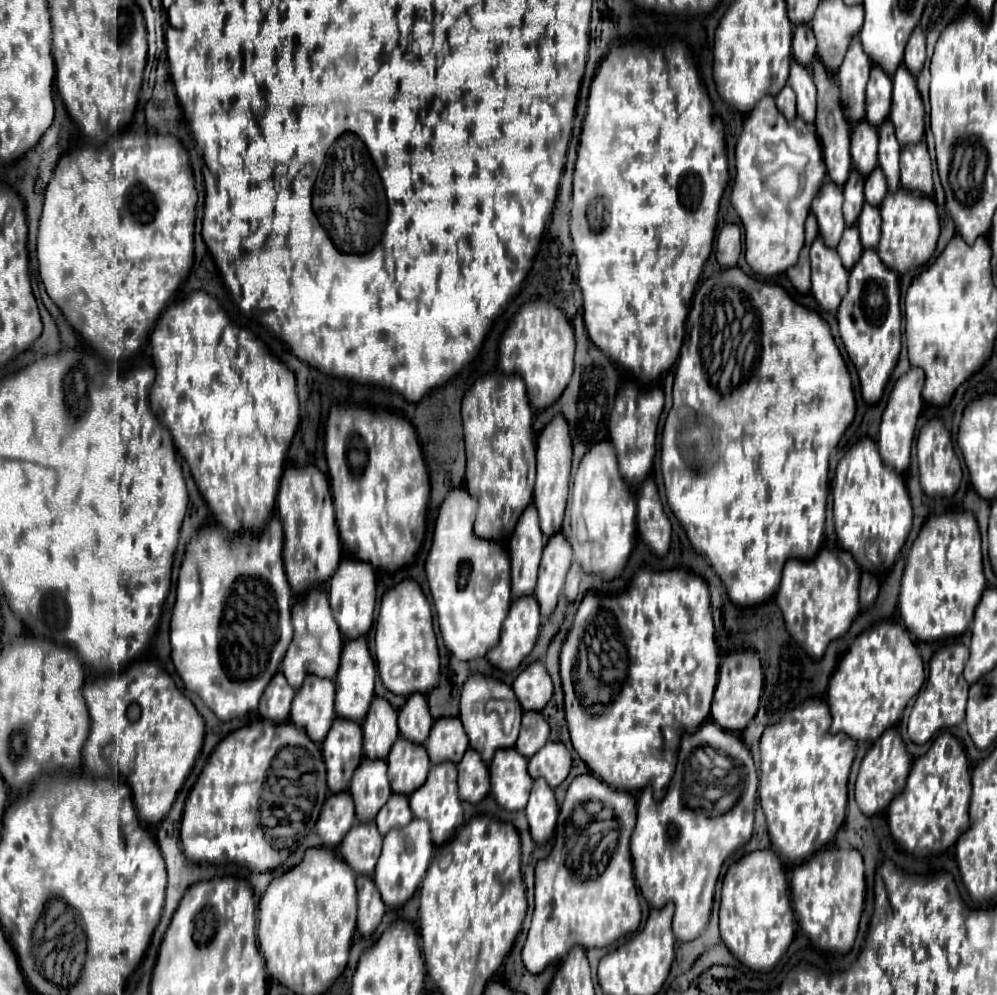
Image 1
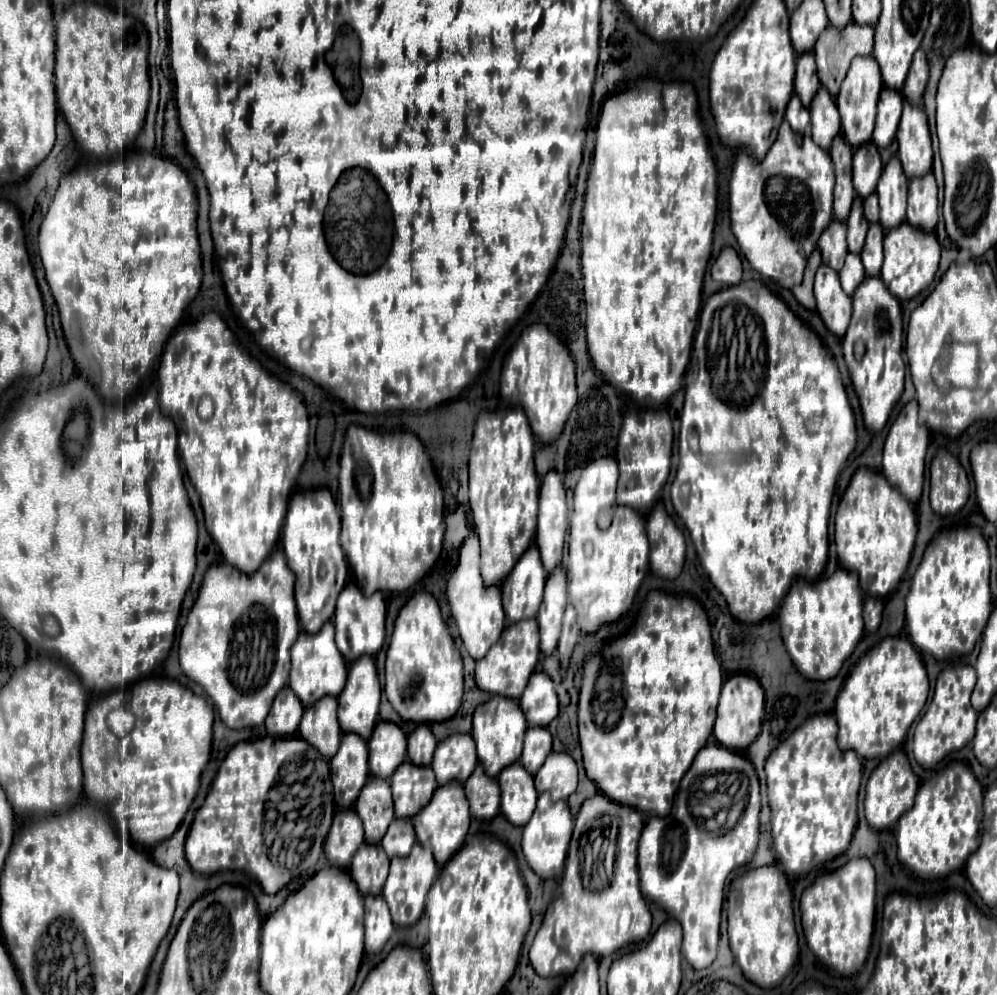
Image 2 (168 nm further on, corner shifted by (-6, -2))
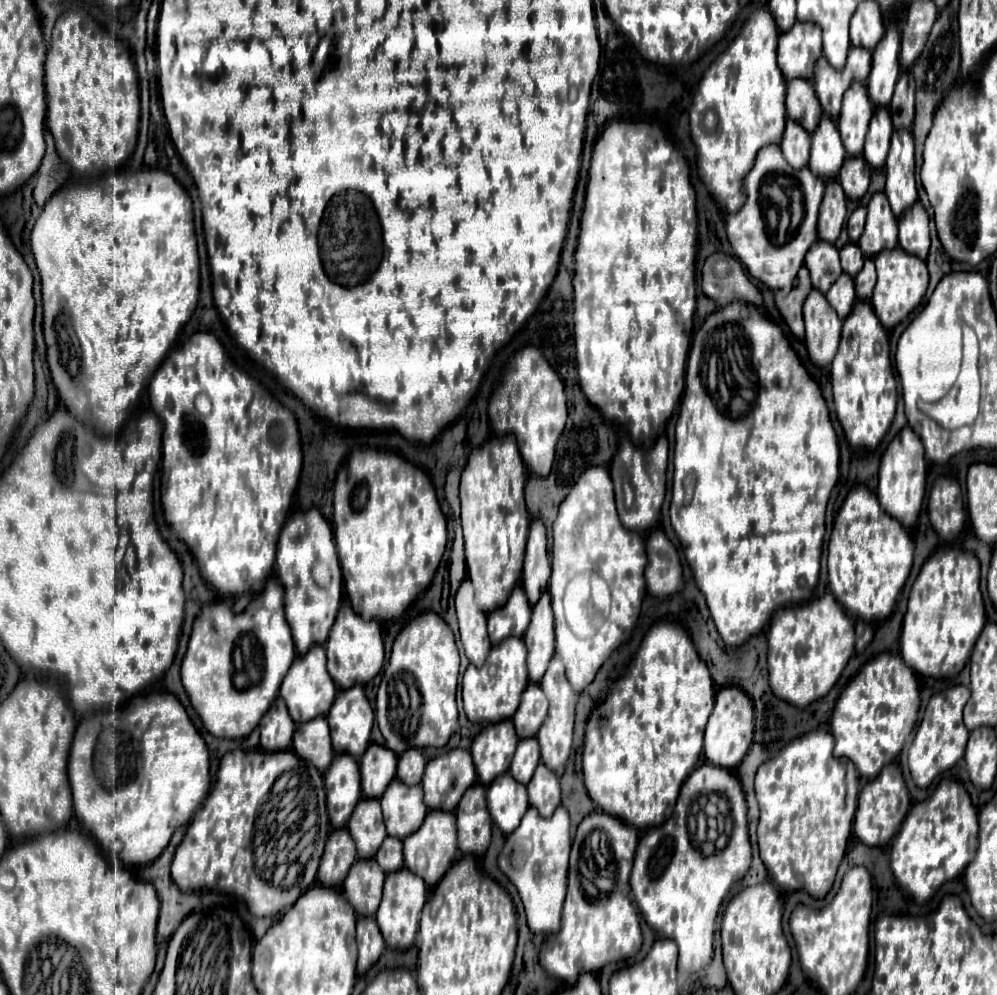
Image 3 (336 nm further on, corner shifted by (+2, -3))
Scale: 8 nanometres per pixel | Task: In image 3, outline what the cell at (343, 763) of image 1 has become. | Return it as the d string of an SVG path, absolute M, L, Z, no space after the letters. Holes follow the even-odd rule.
M348 754L334 756L324 782L328 794L326 802L330 822L334 828L344 828L348 816L352 814L352 808L356 808L358 800L362 798L358 762Z

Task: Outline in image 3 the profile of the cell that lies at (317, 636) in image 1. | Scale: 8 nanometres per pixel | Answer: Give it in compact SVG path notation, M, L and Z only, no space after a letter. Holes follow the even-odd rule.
M320 646L312 648L306 656L296 658L280 686L280 696L286 702L288 714L296 724L302 724L304 720L314 720L316 716L326 716L328 708L332 706L332 700L336 698L336 692L336 684L332 684L332 678L328 676L324 664L324 648Z

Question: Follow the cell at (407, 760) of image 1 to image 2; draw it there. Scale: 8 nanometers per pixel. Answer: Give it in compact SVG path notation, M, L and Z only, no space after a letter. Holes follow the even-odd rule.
M404 761L390 777L396 817L414 817L432 797L436 789L436 777L430 767L416 767L412 761Z

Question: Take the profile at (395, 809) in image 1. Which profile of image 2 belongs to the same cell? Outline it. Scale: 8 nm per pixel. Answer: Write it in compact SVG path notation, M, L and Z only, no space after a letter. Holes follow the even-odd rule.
M396 817L390 823L390 827L388 827L388 831L386 831L386 835L384 835L384 839L380 843L382 843L388 857L408 855L408 851L416 843L416 831L412 827L412 821L408 817L406 819Z

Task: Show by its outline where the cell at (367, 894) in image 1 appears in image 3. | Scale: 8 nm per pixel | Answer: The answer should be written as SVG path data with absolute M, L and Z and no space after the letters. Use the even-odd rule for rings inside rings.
M358 918L356 942L358 942L358 974L364 976L380 960L384 952L384 940L380 936L374 918Z

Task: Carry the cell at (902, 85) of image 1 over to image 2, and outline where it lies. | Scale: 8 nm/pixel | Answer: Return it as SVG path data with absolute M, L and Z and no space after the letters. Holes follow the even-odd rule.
M904 101L902 119L896 133L898 157L902 161L908 179L924 175L932 167L932 137L928 119L920 105Z

